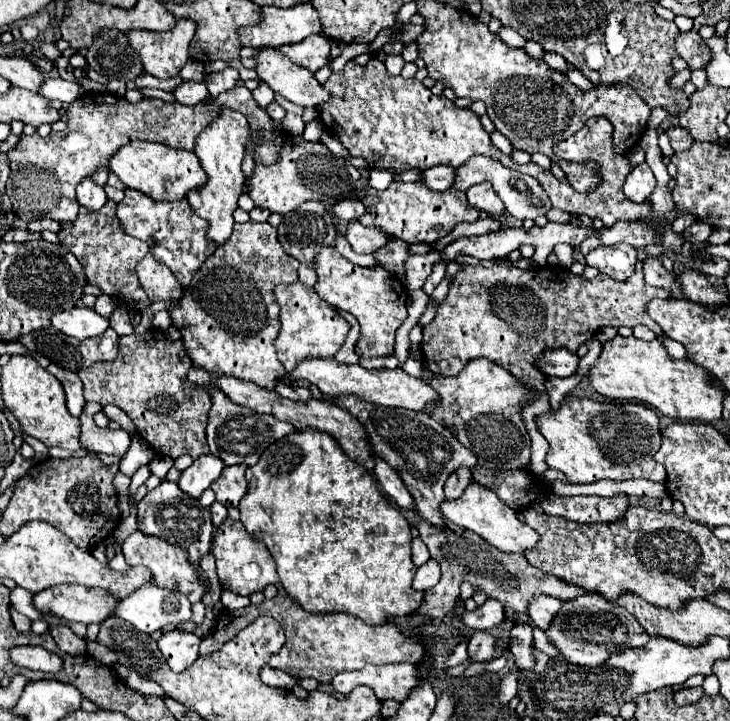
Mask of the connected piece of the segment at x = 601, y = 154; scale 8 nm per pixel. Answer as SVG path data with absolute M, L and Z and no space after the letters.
M594 116L590 118L580 130L578 134L570 136L568 140L560 142L554 146L554 152L558 158L564 158L564 160L570 160L570 162L584 162L584 160L596 160L599 164L598 171L602 174L602 186L596 188L594 192L576 192L568 180L558 180L554 178L552 172L548 170L542 170L538 166L532 168L532 176L538 178L546 190L546 194L550 196L552 200L552 206L554 208L560 208L572 216L580 216L580 214L586 214L590 218L598 218L604 222L606 228L614 226L618 220L632 220L634 216L644 216L648 212L648 202L646 204L630 204L630 200L626 200L622 196L622 184L626 180L626 176L630 174L632 170L632 164L628 160L628 156L618 156L613 151L612 146L613 127L610 124L608 118L604 116Z

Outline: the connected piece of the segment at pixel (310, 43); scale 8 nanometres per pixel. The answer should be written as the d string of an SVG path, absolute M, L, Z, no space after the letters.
M310 36L308 40L292 46L280 46L280 52L292 62L308 68L310 72L320 70L330 56L330 40L326 36Z

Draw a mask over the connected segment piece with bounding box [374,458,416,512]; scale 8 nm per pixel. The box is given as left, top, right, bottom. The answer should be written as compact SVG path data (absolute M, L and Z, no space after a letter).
M376 458L376 468L374 468L374 476L380 482L380 486L384 488L384 492L404 510L412 510L416 508L412 494L406 490L402 478L398 476L398 472L394 472L382 458Z

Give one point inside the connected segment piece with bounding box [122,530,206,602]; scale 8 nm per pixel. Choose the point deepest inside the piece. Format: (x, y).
(172, 570)

